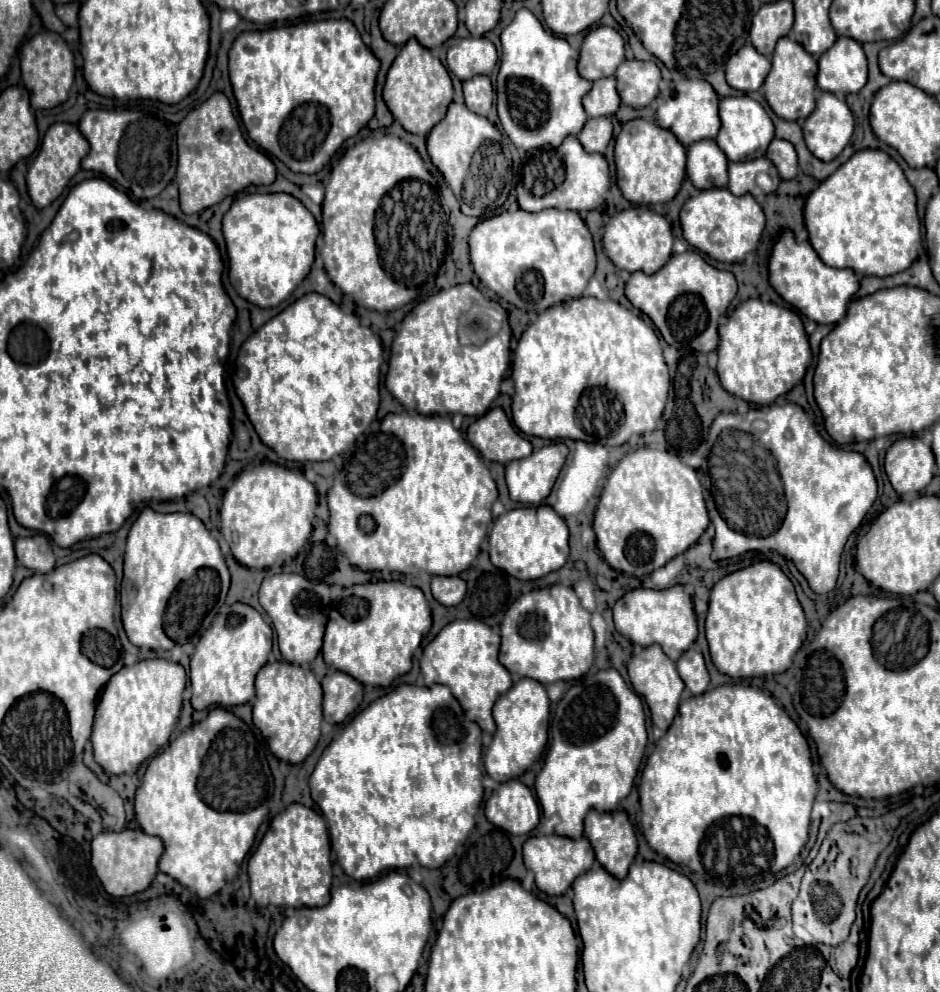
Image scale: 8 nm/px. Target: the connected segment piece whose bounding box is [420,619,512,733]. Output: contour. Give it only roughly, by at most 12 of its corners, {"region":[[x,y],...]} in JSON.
{"region":[[448,623],[424,647],[426,685],[450,687],[468,719],[494,733],[494,701],[512,687],[500,635]]}

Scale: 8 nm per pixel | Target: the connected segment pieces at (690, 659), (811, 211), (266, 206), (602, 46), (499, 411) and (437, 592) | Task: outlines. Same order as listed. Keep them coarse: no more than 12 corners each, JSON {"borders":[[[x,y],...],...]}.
{"borders":[[[688,649],[676,661],[678,673],[694,695],[710,685],[704,657]],[[856,151],[808,197],[830,267],[886,277],[922,247],[900,165]],[[288,193],[224,215],[230,283],[276,307],[310,273],[318,223]],[[612,27],[592,29],[578,71],[596,81],[624,61],[624,39]],[[502,407],[466,431],[486,459],[510,463],[532,453],[532,443]],[[432,577],[432,595],[452,607],[466,595],[462,577]]]}

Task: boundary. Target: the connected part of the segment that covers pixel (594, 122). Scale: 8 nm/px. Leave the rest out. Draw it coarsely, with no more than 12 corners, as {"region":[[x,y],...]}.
{"region":[[590,117],[578,139],[588,153],[604,153],[610,117]]}

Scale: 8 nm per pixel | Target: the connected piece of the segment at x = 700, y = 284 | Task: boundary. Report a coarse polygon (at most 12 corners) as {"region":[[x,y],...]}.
{"region":[[696,251],[652,275],[626,297],[668,345],[710,353],[736,279]]}

